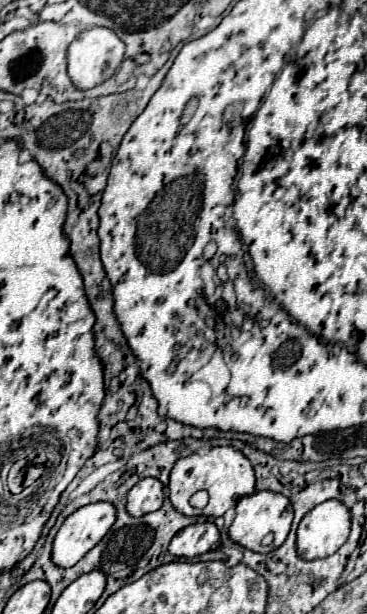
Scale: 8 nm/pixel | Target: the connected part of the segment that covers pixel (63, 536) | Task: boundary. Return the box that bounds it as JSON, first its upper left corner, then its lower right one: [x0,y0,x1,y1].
[53,502,115,568]

